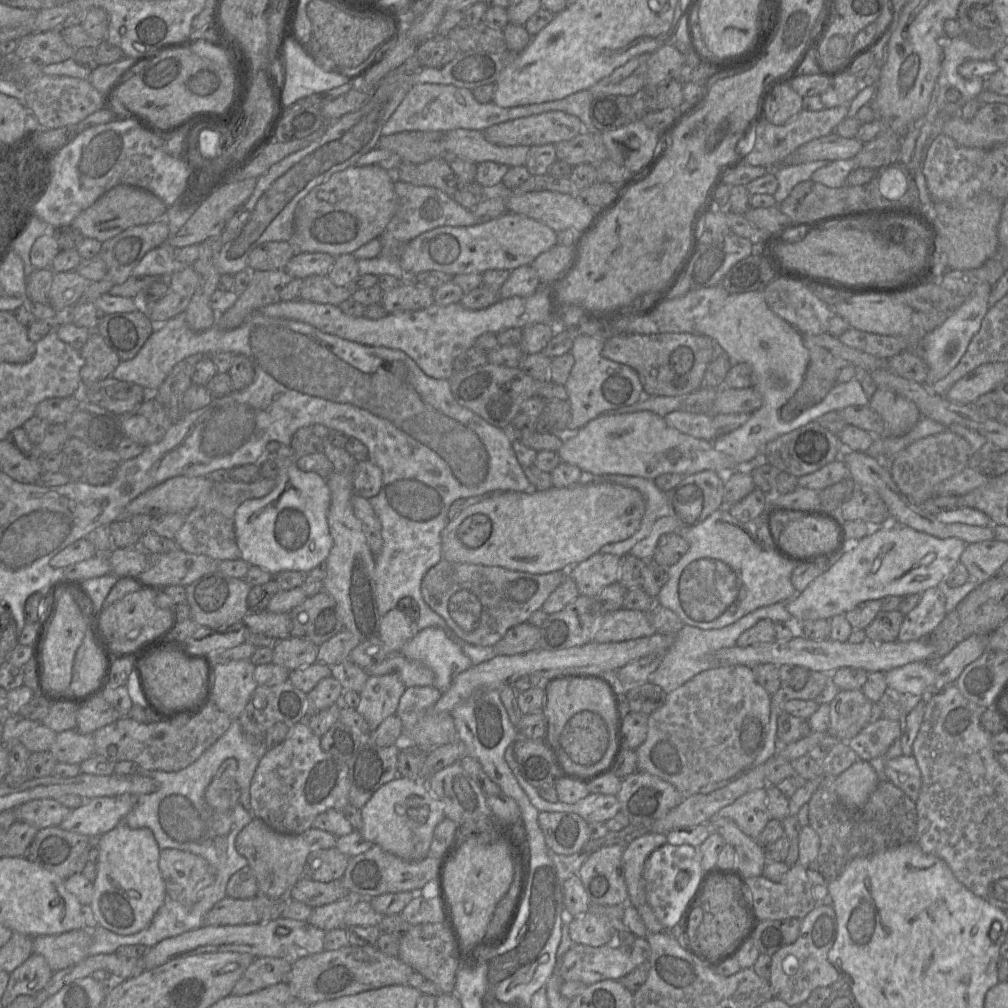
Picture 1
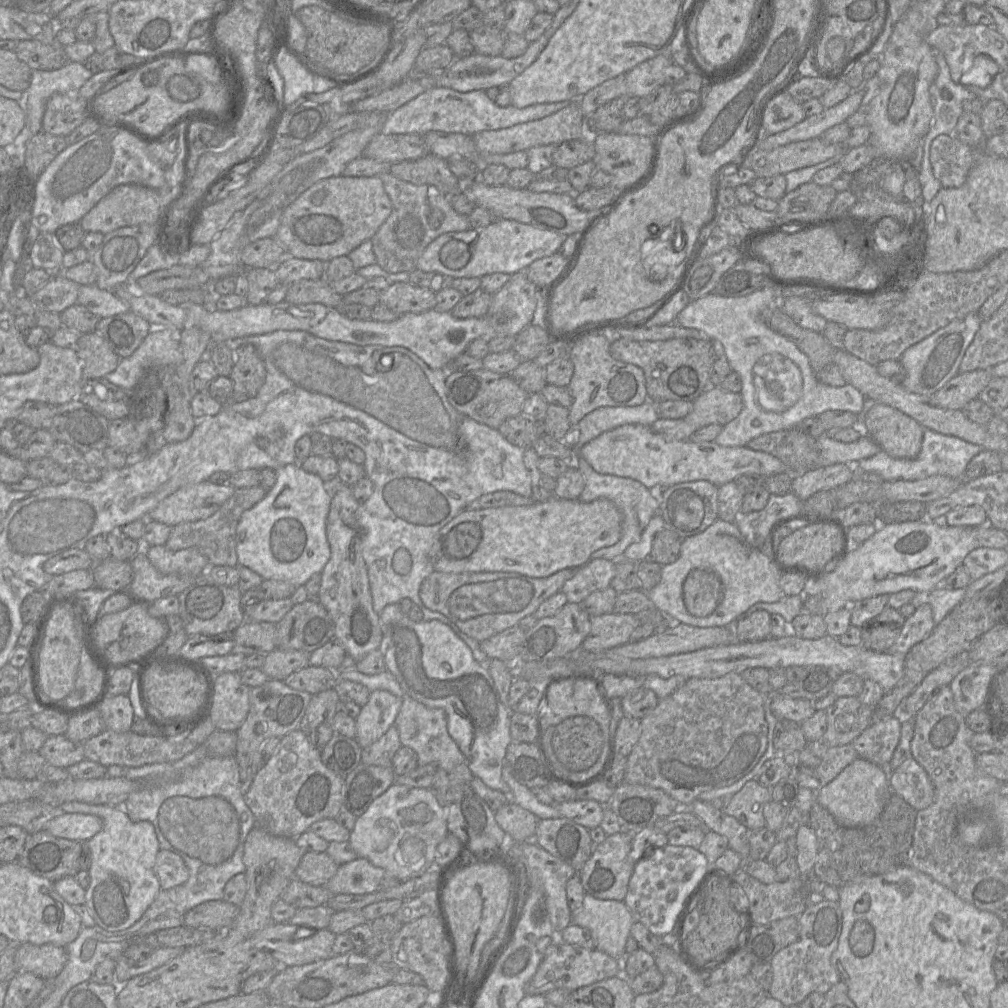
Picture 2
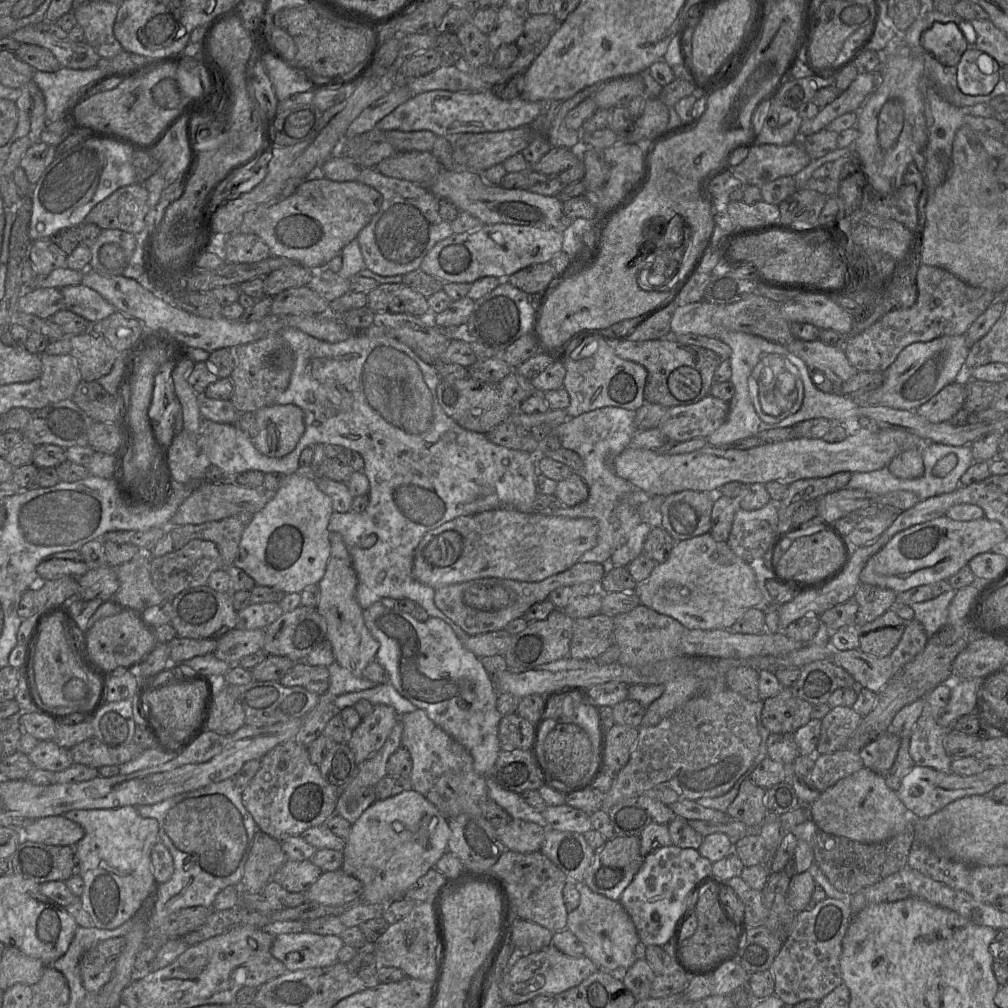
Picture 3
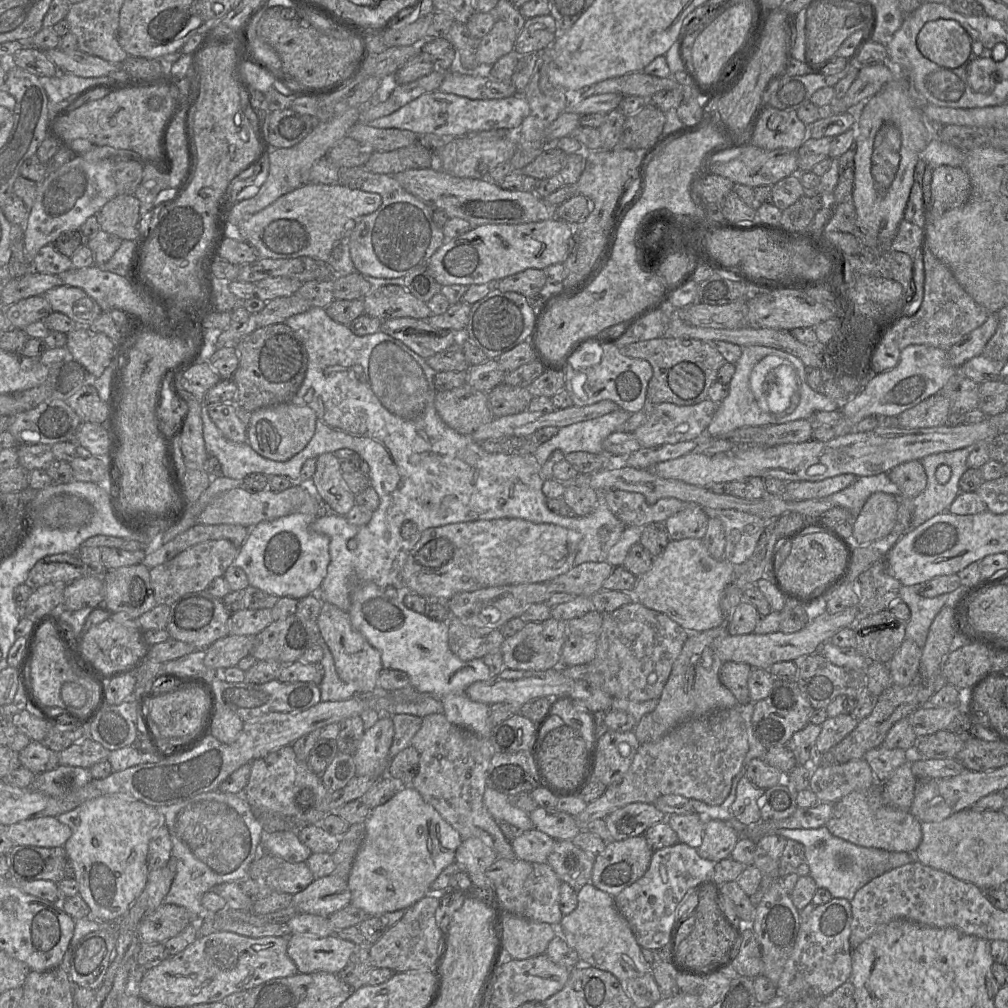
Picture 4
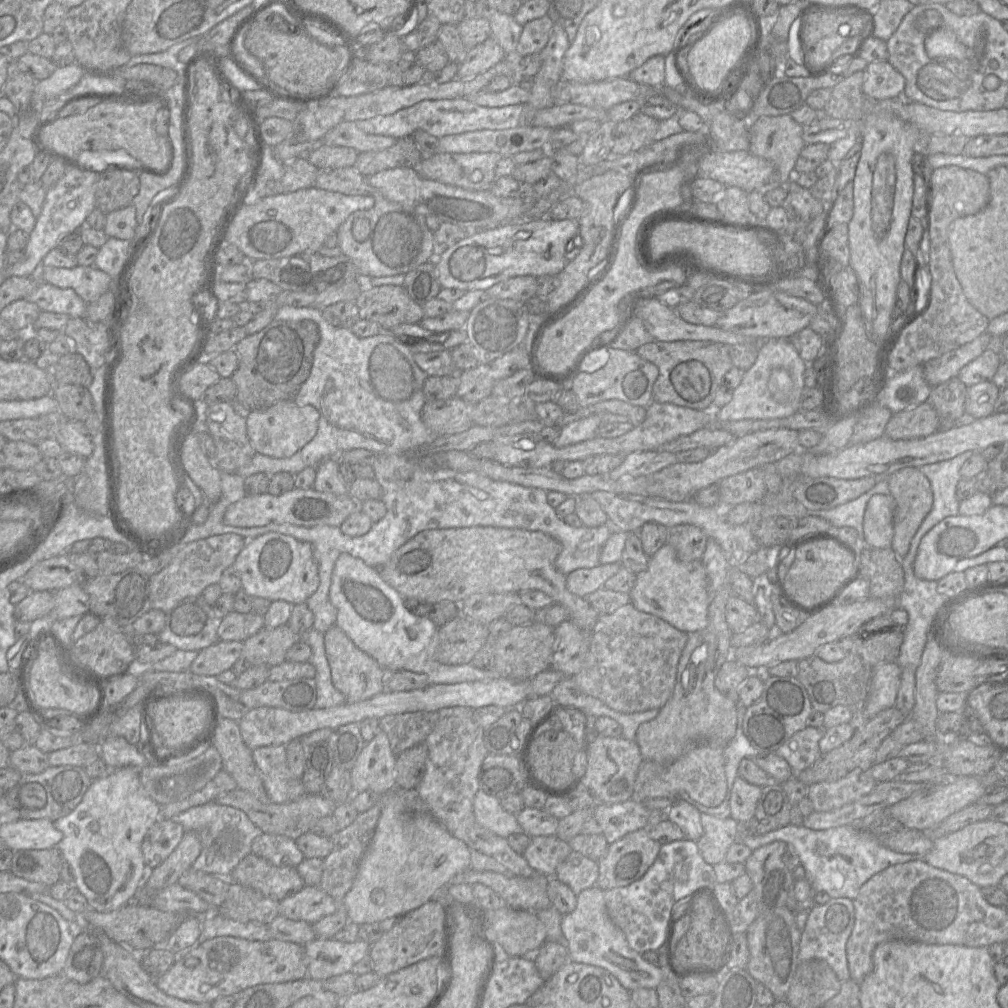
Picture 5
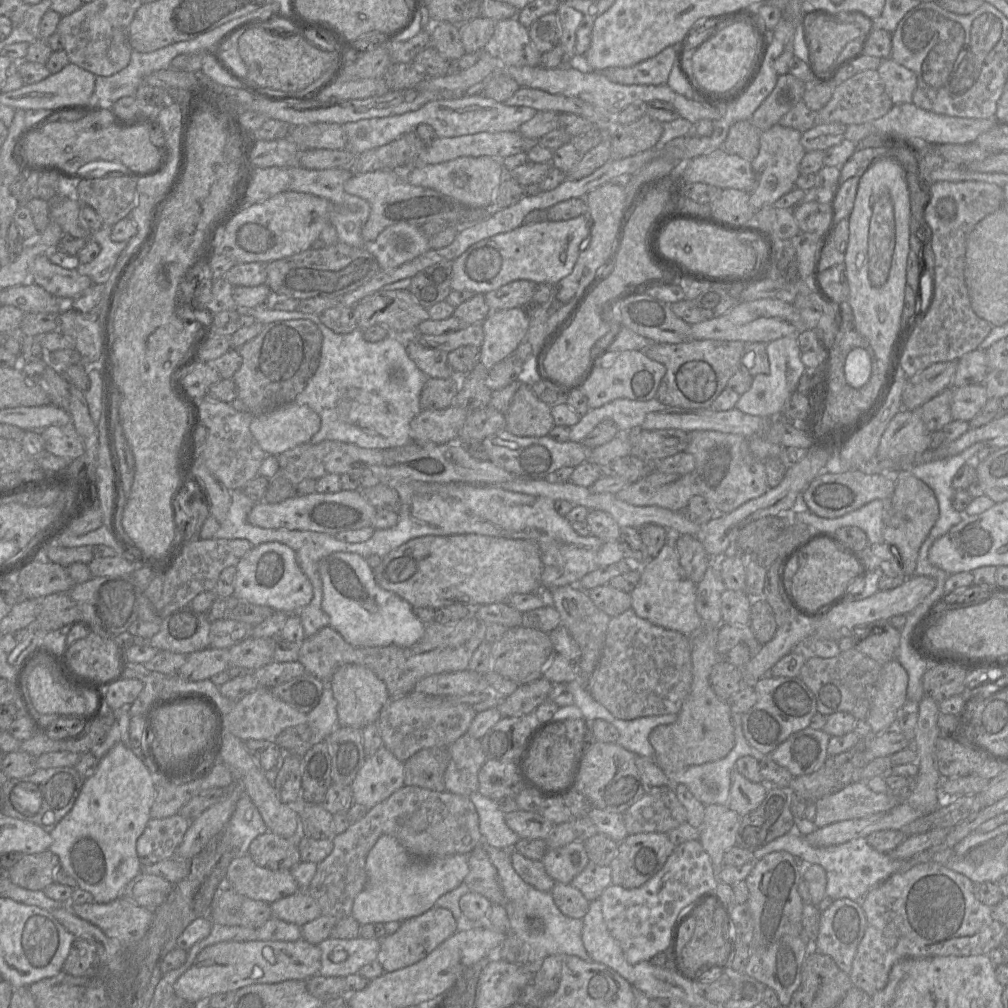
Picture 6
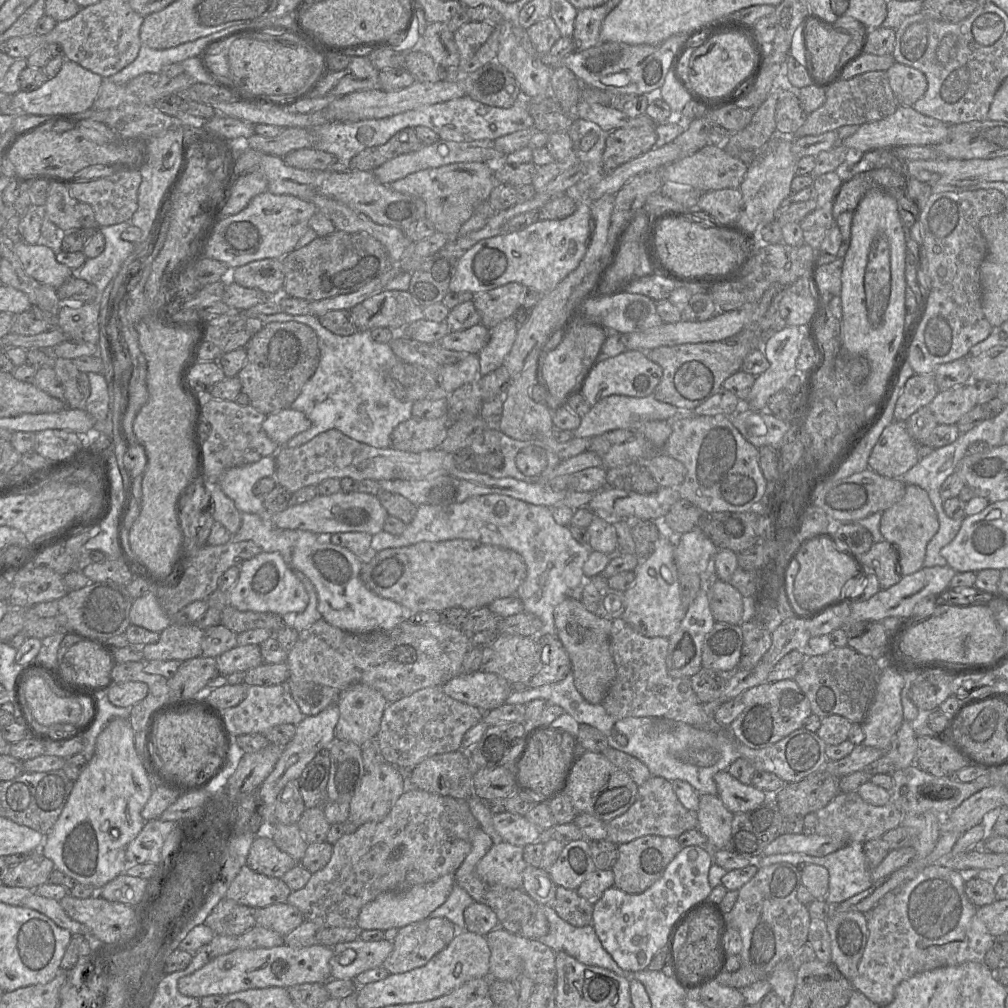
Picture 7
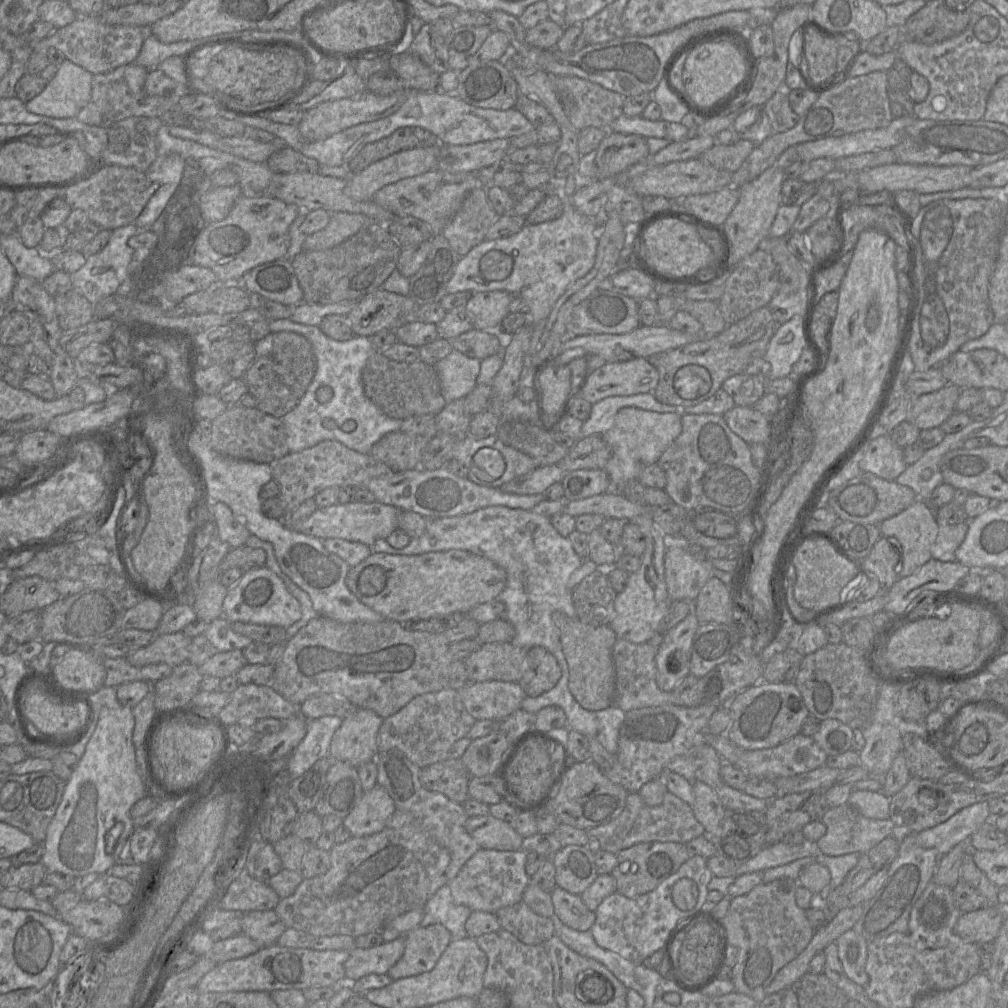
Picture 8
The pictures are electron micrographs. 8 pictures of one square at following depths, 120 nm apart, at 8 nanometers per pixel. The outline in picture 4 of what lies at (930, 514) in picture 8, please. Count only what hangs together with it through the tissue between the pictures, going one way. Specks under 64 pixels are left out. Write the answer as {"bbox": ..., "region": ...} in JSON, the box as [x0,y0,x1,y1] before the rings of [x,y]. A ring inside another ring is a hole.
{"bbox":[888,460,927,531],"region":[[[920,460],[899,464],[888,473],[890,480],[900,489],[898,522],[904,525],[904,531],[911,527],[911,515],[914,499],[925,489],[927,475]]]}

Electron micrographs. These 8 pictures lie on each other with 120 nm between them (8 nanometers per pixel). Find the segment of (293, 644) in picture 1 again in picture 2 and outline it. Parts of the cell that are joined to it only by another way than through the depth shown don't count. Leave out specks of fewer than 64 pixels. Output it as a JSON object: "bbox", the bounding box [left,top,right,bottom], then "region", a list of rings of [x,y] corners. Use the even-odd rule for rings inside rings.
{"bbox":[261,647,309,681],"region":[[[276,647],[266,654],[261,669],[269,679],[284,681],[291,673],[309,666],[309,654]]]}

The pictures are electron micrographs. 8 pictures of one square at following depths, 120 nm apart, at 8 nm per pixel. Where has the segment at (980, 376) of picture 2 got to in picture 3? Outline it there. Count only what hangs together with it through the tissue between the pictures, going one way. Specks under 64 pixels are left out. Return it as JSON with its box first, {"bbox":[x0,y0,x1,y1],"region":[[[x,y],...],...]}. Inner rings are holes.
{"bbox":[915,381,965,423],"region":[[[956,381],[943,387],[915,412],[932,423],[945,422],[963,407],[965,399],[965,384]]]}

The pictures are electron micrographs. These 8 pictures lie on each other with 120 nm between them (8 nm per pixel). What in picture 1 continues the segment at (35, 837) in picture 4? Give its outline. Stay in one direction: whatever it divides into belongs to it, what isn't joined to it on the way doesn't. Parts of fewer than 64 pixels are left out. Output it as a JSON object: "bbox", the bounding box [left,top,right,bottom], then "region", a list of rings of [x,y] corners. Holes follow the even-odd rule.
{"bbox":[59,795,136,838],"region":[[[121,795],[85,800],[80,807],[70,812],[59,827],[70,832],[87,835],[90,838],[99,838],[124,821],[127,814],[133,809],[136,797]]]}

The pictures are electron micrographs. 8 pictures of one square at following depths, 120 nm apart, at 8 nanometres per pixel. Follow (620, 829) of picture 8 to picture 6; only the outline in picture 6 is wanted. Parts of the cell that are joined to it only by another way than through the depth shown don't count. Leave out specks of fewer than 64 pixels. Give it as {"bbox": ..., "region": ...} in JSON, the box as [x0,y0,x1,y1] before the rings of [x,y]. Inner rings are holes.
{"bbox":[622,786,686,835],"region":[[[674,786],[656,794],[646,794],[622,813],[628,835],[665,833],[686,822],[685,808],[676,797]]]}

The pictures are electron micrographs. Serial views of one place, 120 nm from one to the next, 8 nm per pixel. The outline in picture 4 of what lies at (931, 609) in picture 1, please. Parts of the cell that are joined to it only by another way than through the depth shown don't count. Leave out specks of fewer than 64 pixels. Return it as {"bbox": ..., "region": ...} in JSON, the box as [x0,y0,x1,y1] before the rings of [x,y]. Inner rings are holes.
{"bbox":[887,638,922,687],"region":[[[905,638],[898,651],[887,664],[892,684],[907,687],[917,677],[922,648],[913,640]]]}

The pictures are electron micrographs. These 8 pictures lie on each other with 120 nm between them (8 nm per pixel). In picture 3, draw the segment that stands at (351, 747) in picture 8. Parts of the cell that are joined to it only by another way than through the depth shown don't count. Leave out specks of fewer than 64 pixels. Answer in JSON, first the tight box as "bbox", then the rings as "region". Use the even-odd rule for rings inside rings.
{"bbox":[316,532,379,676],"region":[[[330,532],[331,555],[326,571],[319,581],[320,599],[316,607],[327,624],[326,640],[333,647],[337,663],[354,676],[363,676],[363,670],[374,659],[379,650],[379,642],[372,636],[365,625],[363,609],[356,599],[358,578],[352,565],[351,556],[338,532]]]}

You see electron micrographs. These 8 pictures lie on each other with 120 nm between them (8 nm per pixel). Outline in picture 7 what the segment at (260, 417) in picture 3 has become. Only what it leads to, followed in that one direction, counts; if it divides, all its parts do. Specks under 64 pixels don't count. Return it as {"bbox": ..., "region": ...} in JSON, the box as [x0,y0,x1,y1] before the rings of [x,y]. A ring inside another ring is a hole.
{"bbox":[262,407,311,446],"region":[[[289,407],[266,416],[262,428],[270,439],[279,446],[285,446],[290,439],[308,430],[311,425],[303,412]]]}

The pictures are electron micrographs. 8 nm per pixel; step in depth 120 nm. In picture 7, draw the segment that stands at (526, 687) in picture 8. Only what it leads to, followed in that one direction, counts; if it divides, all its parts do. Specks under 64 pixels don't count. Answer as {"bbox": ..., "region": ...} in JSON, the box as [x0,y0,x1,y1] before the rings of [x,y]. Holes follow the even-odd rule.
{"bbox":[527,634,571,687],"region":[[[545,634],[537,637],[542,666],[528,681],[527,687],[538,687],[558,682],[571,672],[571,661],[557,635]]]}

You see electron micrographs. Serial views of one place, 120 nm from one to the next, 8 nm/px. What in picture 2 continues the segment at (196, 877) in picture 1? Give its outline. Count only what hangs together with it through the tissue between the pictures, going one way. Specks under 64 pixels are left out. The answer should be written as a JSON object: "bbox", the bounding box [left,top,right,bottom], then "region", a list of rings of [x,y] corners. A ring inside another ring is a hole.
{"bbox":[155,849,189,889],"region":[[[160,849],[157,853],[155,872],[161,889],[170,889],[181,885],[189,877],[189,870],[182,857],[165,849]]]}

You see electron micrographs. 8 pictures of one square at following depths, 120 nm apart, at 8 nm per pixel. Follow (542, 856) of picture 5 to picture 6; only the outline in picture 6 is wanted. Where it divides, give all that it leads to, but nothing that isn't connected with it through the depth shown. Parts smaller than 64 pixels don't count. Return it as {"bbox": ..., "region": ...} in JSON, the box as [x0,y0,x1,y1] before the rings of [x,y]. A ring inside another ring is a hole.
{"bbox":[541,841,590,884],"region":[[[573,841],[560,848],[547,849],[541,862],[555,882],[570,884],[590,860],[583,842]]]}

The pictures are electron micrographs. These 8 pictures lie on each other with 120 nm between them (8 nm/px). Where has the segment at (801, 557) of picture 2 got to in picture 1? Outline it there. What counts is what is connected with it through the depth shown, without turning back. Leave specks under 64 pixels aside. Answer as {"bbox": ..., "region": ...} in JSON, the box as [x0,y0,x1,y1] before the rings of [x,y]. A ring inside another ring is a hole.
{"bbox":[779,518,839,559],"region":[[[800,518],[789,523],[779,536],[780,550],[795,559],[822,558],[839,544],[836,526],[823,519]]]}

